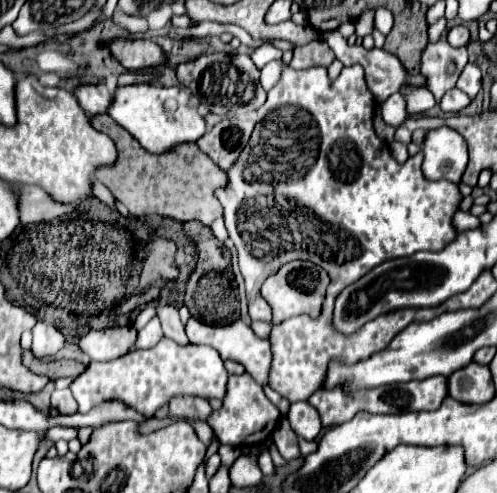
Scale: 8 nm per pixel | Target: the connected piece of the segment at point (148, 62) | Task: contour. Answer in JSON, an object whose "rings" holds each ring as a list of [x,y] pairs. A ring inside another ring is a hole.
{"rings":[[[115,38],[109,44],[111,56],[119,60],[127,70],[137,72],[143,68],[155,68],[165,64],[163,50],[151,40],[131,40],[131,38]]]}

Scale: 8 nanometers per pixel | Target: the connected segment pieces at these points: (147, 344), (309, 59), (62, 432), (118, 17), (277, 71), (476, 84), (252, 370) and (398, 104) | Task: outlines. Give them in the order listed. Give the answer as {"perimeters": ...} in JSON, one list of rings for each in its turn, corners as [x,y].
{"perimeters":[[[[151,318],[149,324],[145,328],[139,330],[139,336],[137,336],[137,344],[133,344],[135,350],[139,348],[153,348],[159,340],[161,340],[161,324],[157,318]]],[[[309,42],[305,46],[297,46],[293,50],[291,68],[313,68],[313,66],[329,66],[333,60],[333,50],[325,42]]],[[[53,428],[53,430],[47,432],[47,436],[53,438],[55,442],[57,440],[71,440],[71,438],[77,436],[77,430],[75,428]]],[[[115,10],[113,20],[115,20],[121,28],[127,28],[129,32],[147,32],[147,30],[149,30],[147,18],[143,18],[143,16],[133,18],[133,16],[125,16],[121,10]]],[[[279,60],[269,62],[267,66],[263,66],[263,68],[261,68],[261,86],[263,86],[265,90],[271,90],[271,86],[279,80],[283,68],[285,68],[285,66],[283,66]]],[[[469,62],[463,68],[463,72],[461,72],[459,80],[457,80],[457,88],[463,90],[469,98],[475,98],[477,96],[477,92],[481,90],[481,70],[479,70],[477,64]]],[[[191,318],[191,342],[213,346],[221,354],[223,360],[235,360],[235,362],[243,364],[245,372],[251,374],[259,384],[267,384],[267,374],[269,374],[269,364],[271,364],[269,342],[257,338],[253,334],[253,330],[247,324],[243,324],[241,320],[235,320],[225,326],[211,326],[197,318]]],[[[393,94],[391,98],[387,98],[381,106],[381,114],[383,114],[383,120],[391,126],[401,126],[403,120],[407,118],[407,112],[405,112],[405,100],[401,94]]]]}

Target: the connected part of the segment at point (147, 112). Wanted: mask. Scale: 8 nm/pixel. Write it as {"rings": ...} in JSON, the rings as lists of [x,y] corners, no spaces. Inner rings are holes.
{"rings":[[[133,84],[119,86],[107,108],[107,114],[121,124],[129,134],[133,134],[139,144],[155,154],[171,150],[181,142],[195,142],[205,134],[205,120],[197,112],[197,106],[189,102],[189,94],[179,86],[159,86],[159,84]]]}

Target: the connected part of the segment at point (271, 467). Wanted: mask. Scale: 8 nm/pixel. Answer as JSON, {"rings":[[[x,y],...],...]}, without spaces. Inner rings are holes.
{"rings":[[[267,450],[260,454],[258,463],[263,475],[273,476],[275,474],[275,465]]]}

